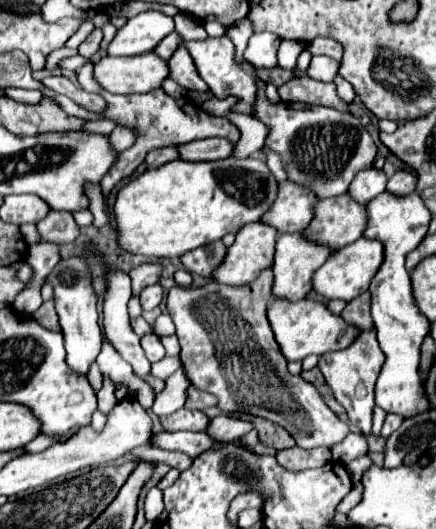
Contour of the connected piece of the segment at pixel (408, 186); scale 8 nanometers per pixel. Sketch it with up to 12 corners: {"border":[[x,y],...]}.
{"border":[[397,171],[387,191],[399,197],[413,193],[413,171]]}

